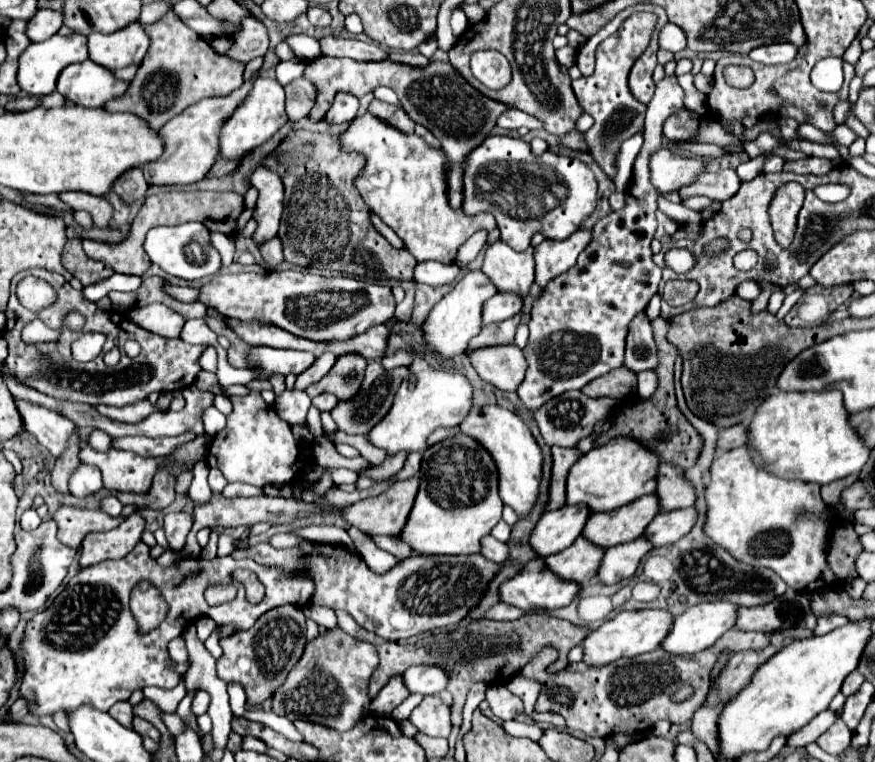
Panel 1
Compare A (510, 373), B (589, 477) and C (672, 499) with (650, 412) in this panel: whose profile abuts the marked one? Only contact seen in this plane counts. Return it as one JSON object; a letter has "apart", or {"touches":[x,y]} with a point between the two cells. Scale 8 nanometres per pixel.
{"A":"apart","B":{"touches":[634,438]},"C":{"touches":[673,463]}}

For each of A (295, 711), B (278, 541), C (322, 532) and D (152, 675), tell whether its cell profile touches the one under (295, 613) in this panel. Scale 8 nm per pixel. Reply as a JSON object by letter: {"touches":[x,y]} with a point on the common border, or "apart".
{"A":{"touches":[289,670]},"B":"apart","C":"apart","D":{"touches":[269,610]}}

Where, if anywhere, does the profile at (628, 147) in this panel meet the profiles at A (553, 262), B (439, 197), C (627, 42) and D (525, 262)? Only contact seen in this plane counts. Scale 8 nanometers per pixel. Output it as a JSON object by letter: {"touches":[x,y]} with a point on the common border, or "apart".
{"A":"apart","B":"apart","C":{"touches":[619,148]},"D":"apart"}

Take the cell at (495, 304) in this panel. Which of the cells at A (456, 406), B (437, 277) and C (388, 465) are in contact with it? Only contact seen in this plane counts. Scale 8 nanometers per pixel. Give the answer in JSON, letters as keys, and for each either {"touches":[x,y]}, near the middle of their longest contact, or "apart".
{"A":"apart","B":"apart","C":"apart"}

